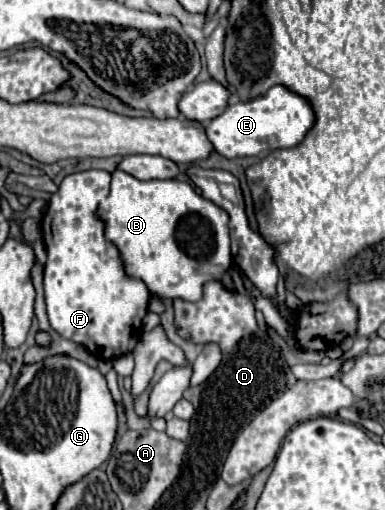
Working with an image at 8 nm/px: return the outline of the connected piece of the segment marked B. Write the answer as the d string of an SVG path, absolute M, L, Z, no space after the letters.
M115 170L111 192L97 206L97 218L105 226L105 238L117 246L125 274L143 280L149 292L159 298L197 302L203 296L203 284L219 280L233 264L227 212L205 200L187 182L143 182Z

